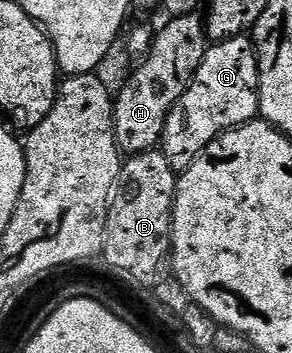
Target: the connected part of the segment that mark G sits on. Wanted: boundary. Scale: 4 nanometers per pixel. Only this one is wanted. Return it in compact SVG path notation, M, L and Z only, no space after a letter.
M250 36L231 37L228 41L217 41L207 46L207 54L205 59L201 59L201 67L197 67L193 83L185 91L185 95L181 95L181 99L173 107L173 111L169 115L169 119L165 123L165 131L163 132L163 140L161 142L161 152L169 159L169 167L175 169L176 174L185 172L193 162L200 157L205 151L205 147L209 147L209 143L213 143L213 139L217 139L222 133L228 133L230 129L236 129L242 125L249 124L250 121L259 117L259 50L255 47L255 42Z

